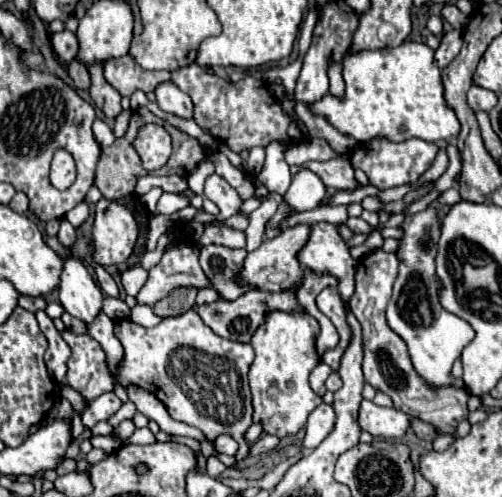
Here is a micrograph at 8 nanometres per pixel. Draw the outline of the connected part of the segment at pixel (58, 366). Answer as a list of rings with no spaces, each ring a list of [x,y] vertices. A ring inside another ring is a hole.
[[[39,310],[35,314],[39,326],[41,326],[41,332],[45,334],[45,338],[49,340],[49,348],[45,352],[45,364],[47,364],[47,370],[49,374],[57,380],[57,382],[63,382],[65,378],[65,372],[67,372],[67,360],[71,356],[71,348],[65,344],[65,340],[61,338],[59,330],[55,328],[53,320],[43,312]]]

